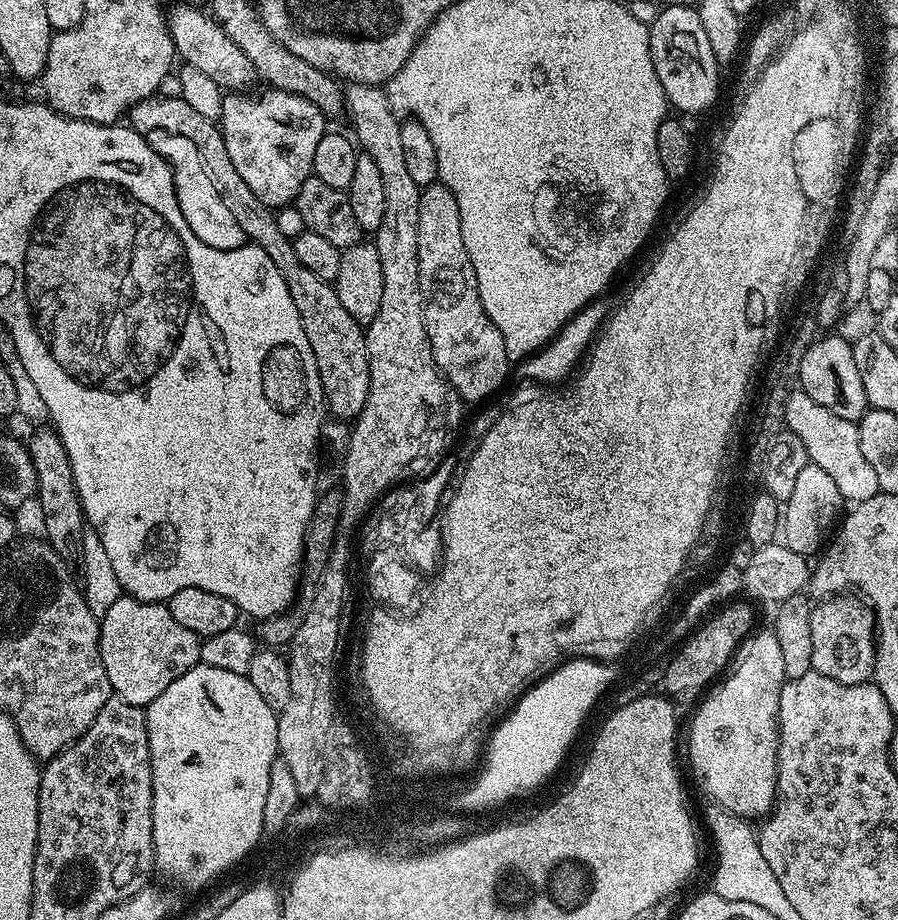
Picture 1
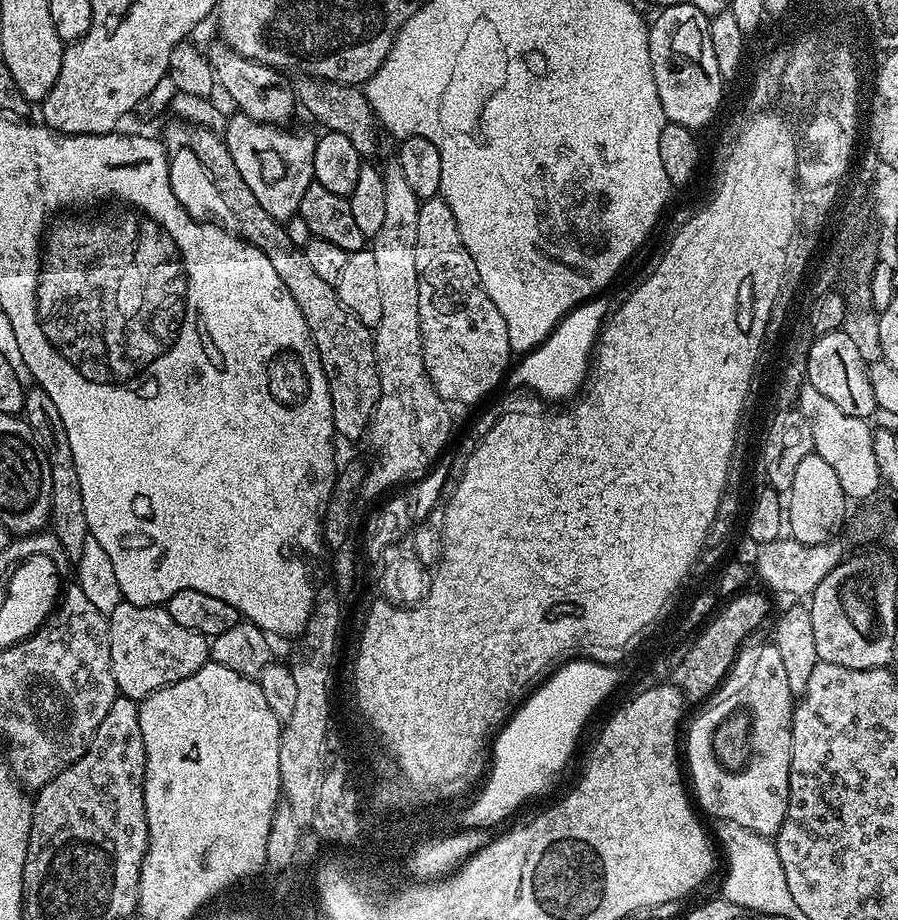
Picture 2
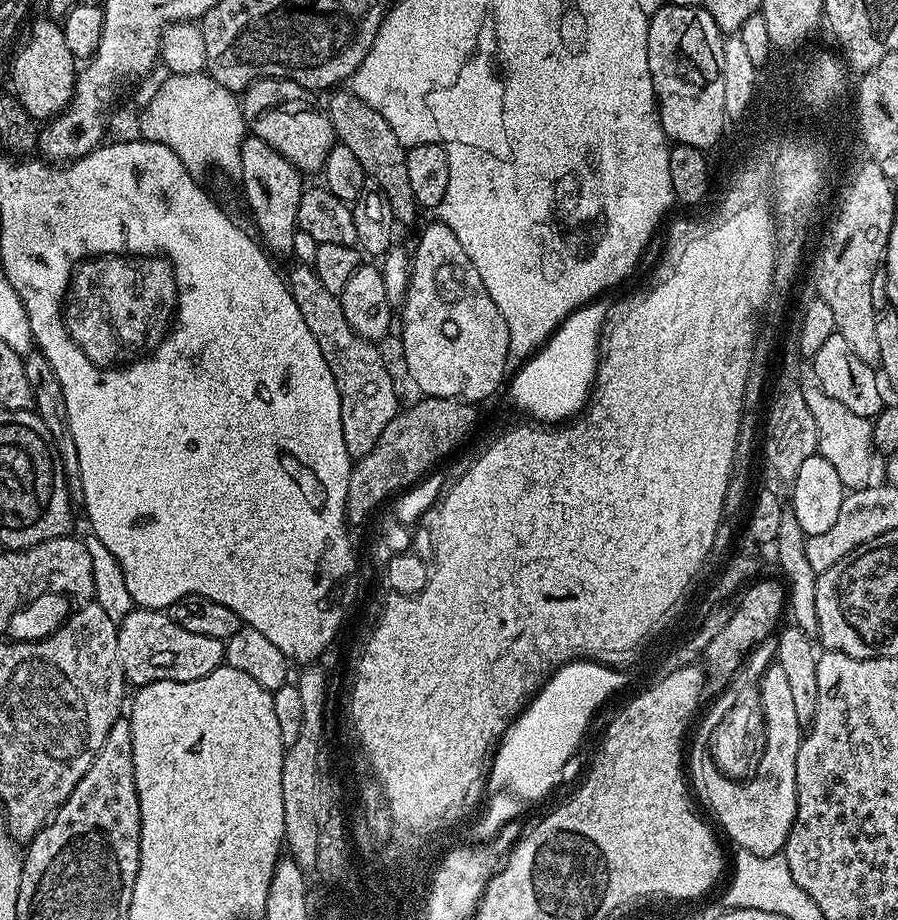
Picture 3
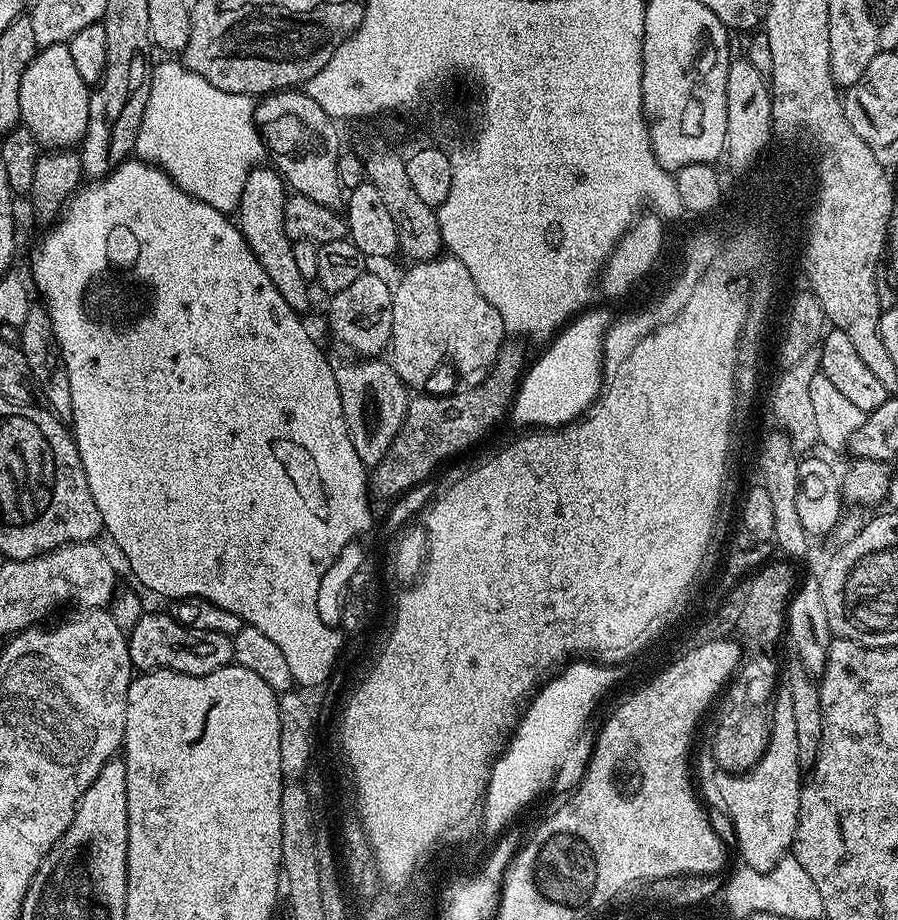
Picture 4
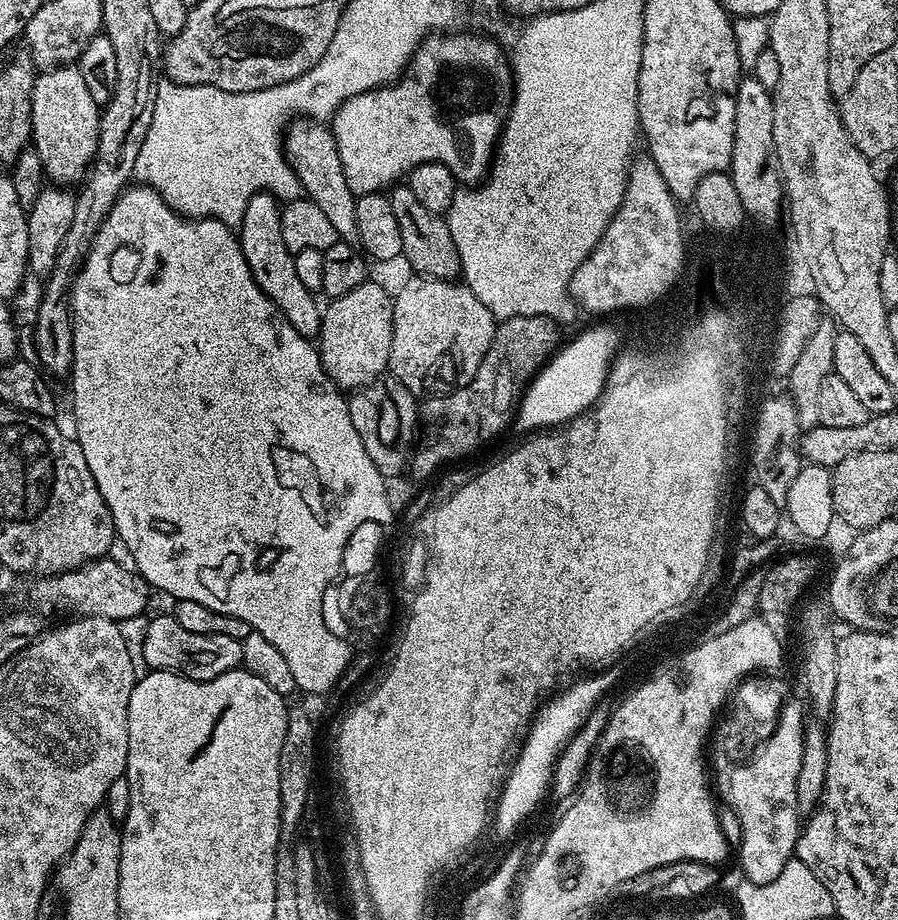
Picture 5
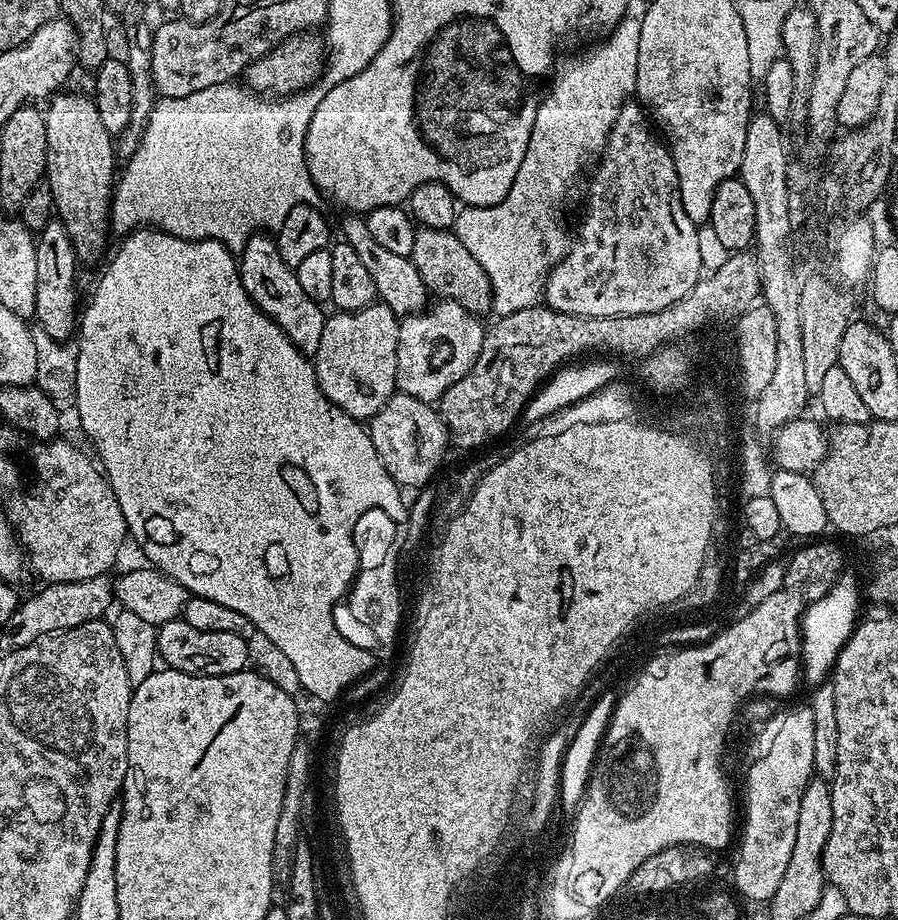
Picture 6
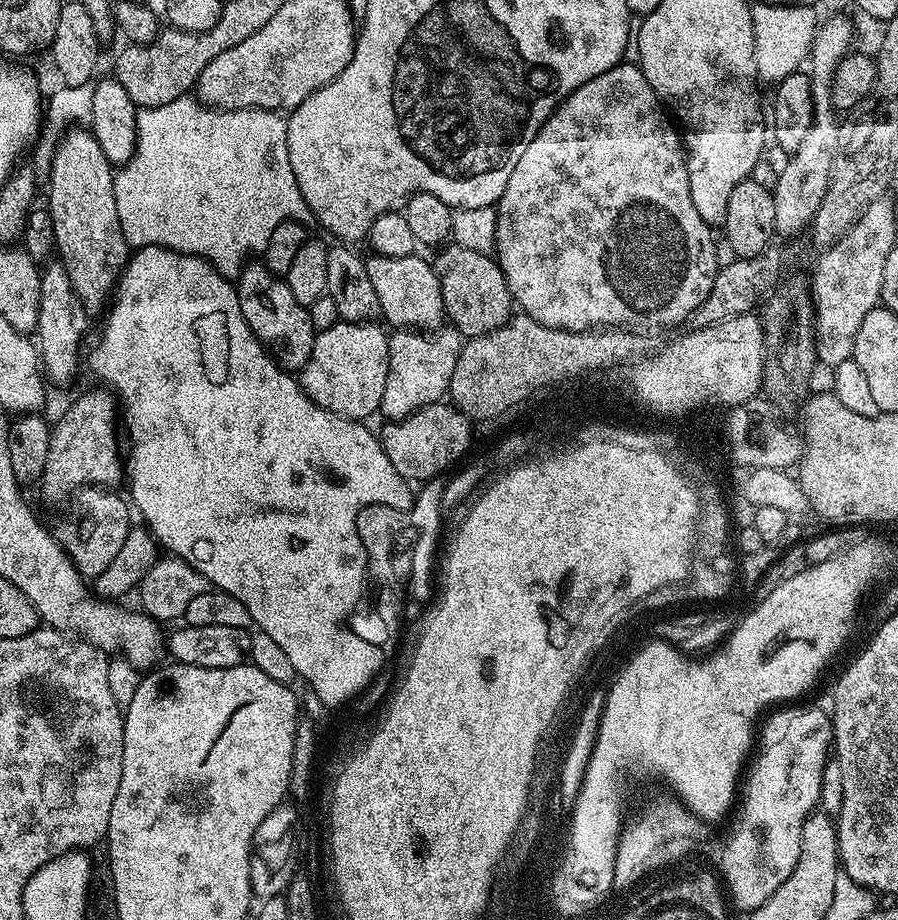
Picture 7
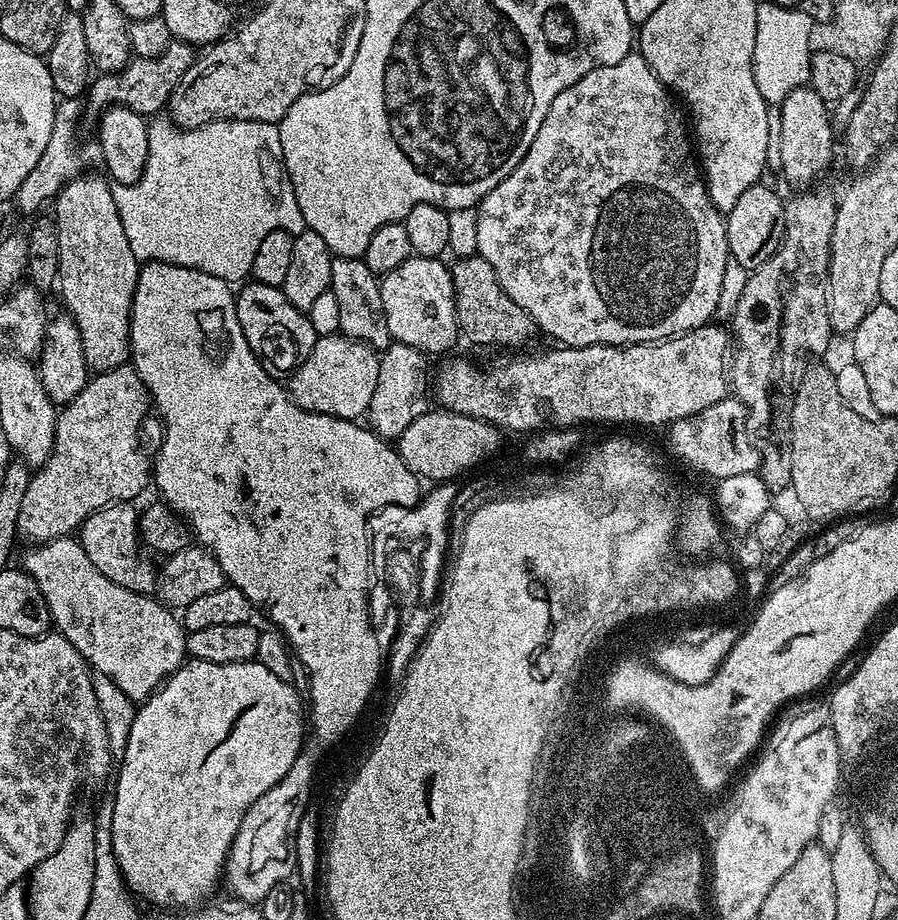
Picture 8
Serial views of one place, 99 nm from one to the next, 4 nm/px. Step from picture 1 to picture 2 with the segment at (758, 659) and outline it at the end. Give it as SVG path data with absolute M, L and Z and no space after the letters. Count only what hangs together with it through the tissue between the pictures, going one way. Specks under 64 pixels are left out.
M774 642L761 643L758 654L760 664L756 664L756 676L752 676L752 688L748 688L752 716L756 716L756 760L752 760L752 768L742 776L732 776L724 775L716 764L712 764L712 756L708 756L708 728L712 728L712 720L697 711L692 725L686 728L686 776L701 813L709 812L717 821L729 820L746 826L746 830L754 830L754 834L772 838L782 826L788 809L794 694L778 646Z

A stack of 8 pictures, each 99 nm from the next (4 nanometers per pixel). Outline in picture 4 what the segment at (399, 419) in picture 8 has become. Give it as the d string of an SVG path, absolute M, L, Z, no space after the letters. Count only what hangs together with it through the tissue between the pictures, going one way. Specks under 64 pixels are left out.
M441 254L434 260L421 260L411 265L412 269L401 278L395 281L394 291L392 293L392 343L390 345L390 363L398 374L398 378L402 378L402 382L408 385L412 390L424 390L428 383L432 380L432 375L449 360L462 375L468 376L471 372L483 373L485 369L495 360L500 352L500 347L506 343L506 329L502 318L498 314L498 310L494 310L494 306L490 306L490 302L486 302L486 298L482 298L482 294L478 290L478 286L474 286L474 278L470 278L470 270L466 270L466 266L462 266L462 262L458 257L451 254Z

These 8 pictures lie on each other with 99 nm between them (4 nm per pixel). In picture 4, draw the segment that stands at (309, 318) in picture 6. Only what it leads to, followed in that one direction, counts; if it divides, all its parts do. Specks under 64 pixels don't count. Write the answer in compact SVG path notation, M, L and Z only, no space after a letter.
M257 166L246 178L246 186L242 186L242 198L238 209L238 227L240 233L246 238L250 250L258 258L262 270L266 270L270 282L274 282L278 294L286 298L286 303L295 312L307 313L312 304L312 296L308 293L310 282L302 278L298 265L294 262L294 241L286 234L284 229L284 207L288 201L289 193L286 191L284 180L279 172L271 166Z

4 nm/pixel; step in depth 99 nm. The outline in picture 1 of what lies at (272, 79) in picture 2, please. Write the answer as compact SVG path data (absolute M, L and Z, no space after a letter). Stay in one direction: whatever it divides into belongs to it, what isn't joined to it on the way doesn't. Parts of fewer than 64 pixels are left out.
M180 4L176 9L167 13L168 29L172 35L172 41L176 47L177 57L183 63L195 66L202 70L209 78L214 78L221 89L244 90L251 80L257 79L256 70L250 58L230 42L230 38L222 30L222 26L207 11L195 8L192 4Z

